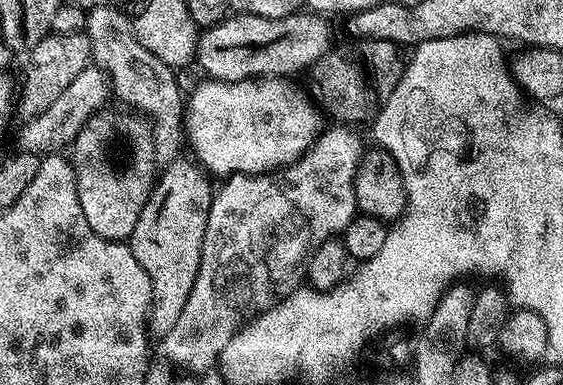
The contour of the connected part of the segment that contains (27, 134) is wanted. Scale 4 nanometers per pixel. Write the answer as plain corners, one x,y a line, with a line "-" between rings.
87,66
84,71
80,71
80,75
68,85
67,90
52,103
51,107
22,127
24,129
20,135
19,148
41,155
60,151
64,146
67,148
73,144
76,135
83,129
84,123
92,114
97,113
107,104
106,99
109,95
110,97
112,95
112,81
107,73
101,66

